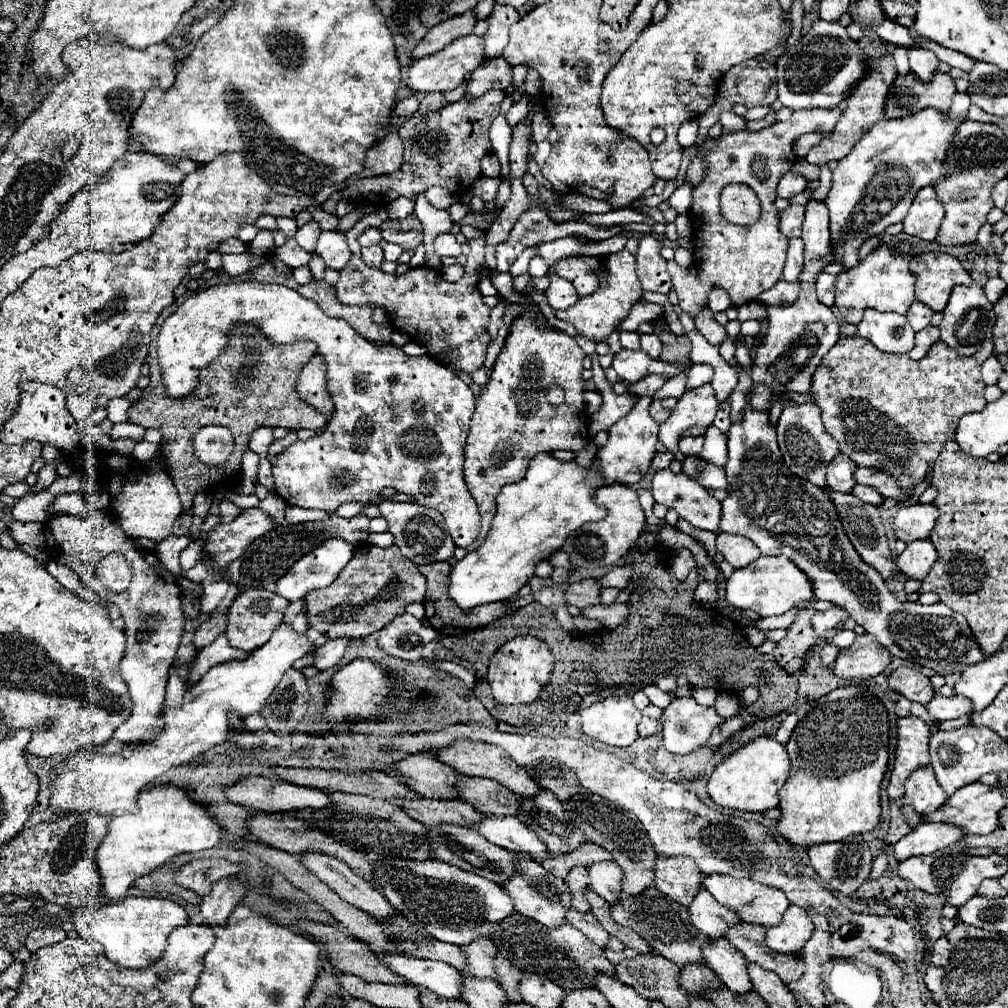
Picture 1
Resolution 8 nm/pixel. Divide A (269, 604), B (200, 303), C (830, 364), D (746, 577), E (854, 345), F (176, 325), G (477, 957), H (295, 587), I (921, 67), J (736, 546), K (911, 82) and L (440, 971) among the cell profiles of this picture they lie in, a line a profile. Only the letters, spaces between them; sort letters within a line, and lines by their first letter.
A
B F
C E
D
G
H
I
J
K
L

